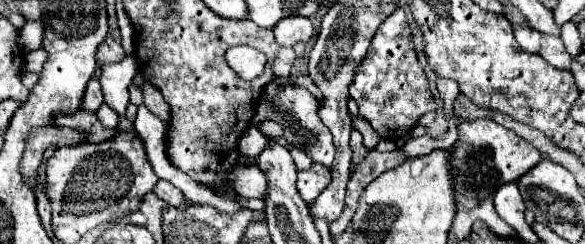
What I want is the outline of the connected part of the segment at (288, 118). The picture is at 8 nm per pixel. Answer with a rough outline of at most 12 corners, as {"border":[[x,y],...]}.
{"border":[[290,83],[262,95],[250,125],[266,119],[312,161],[332,167],[336,147],[320,101]]}

